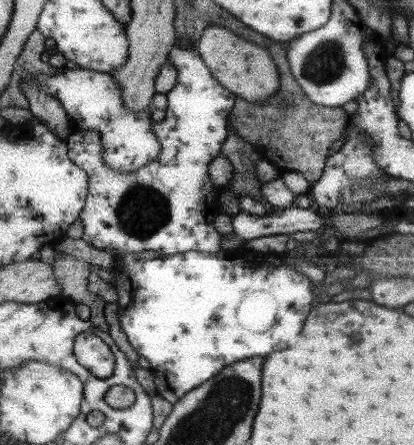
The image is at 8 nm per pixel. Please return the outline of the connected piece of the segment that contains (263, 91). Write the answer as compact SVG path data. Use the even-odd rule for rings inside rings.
M207 26L196 42L195 49L206 61L207 68L218 80L223 80L221 84L227 84L227 89L236 97L242 97L245 101L263 103L263 100L267 100L271 94L279 90L279 74L269 52L257 48L255 44L239 36L235 36L233 40L233 34L225 28Z

